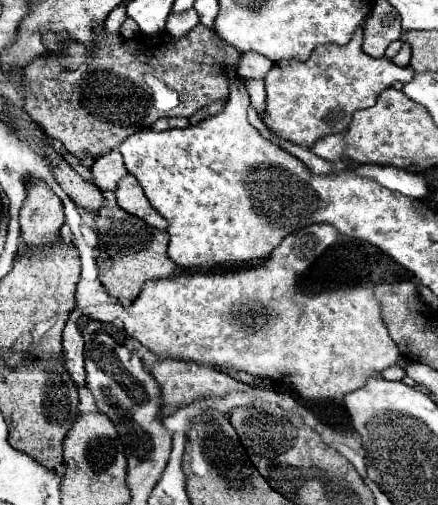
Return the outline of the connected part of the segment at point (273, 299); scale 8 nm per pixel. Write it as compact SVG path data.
M312 224L286 236L260 268L236 272L194 272L178 278L150 280L140 296L128 306L116 306L118 318L130 338L152 350L158 358L176 358L196 364L232 368L260 378L270 378L293 389L306 400L342 400L348 392L366 384L366 378L382 372L400 360L396 342L380 318L374 292L366 286L348 292L302 294L296 288L298 276L334 242L338 230L330 224Z

